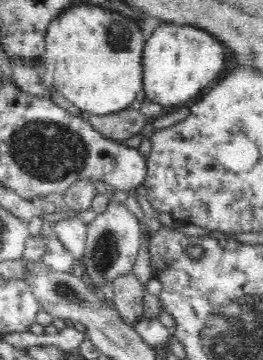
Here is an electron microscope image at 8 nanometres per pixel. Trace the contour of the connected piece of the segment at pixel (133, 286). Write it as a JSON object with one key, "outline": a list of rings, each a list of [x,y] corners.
{"outline":[[[133,272],[125,273],[113,279],[114,303],[113,306],[122,316],[122,320],[128,324],[135,324],[135,321],[145,317],[145,285]]]}

